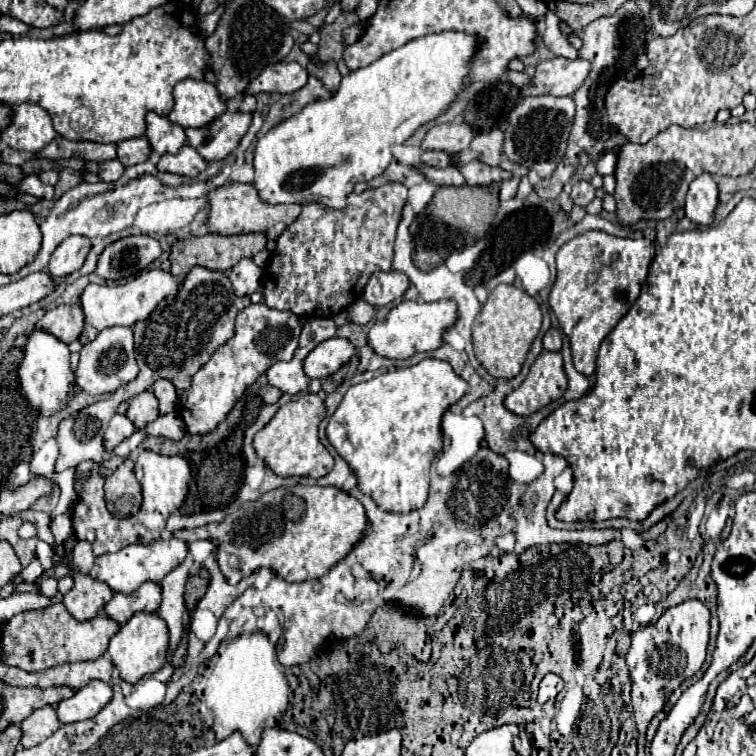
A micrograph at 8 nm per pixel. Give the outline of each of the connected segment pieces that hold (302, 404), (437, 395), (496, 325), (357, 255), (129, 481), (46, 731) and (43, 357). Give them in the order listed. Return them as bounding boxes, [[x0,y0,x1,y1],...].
[[254,394,334,478],[326,358,468,512],[472,284,542,378],[264,182,406,318],[104,458,142,518],[20,706,62,748],[18,328,74,416]]

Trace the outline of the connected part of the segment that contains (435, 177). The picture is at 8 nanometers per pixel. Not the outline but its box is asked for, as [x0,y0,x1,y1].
[418,166,464,186]

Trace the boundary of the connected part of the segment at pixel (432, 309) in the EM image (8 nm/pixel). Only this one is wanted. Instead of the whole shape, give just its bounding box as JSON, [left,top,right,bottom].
[368,300,458,358]

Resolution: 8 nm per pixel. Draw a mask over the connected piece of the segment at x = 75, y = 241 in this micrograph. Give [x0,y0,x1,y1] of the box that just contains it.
[48,234,92,278]

